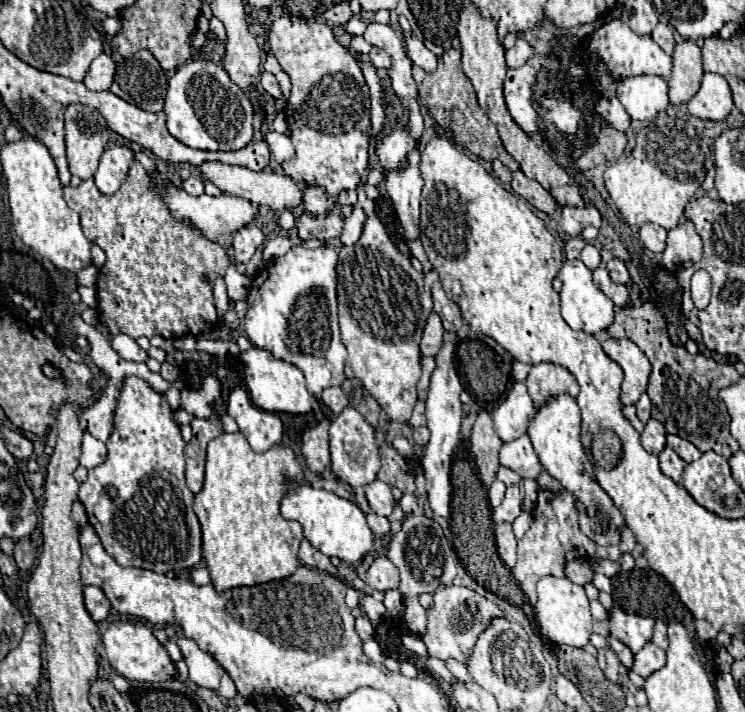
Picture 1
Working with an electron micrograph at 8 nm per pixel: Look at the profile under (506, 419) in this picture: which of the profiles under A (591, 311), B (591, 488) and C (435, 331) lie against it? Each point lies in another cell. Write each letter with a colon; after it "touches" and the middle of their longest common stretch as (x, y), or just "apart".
A: apart
B: touches (529, 421)
C: apart

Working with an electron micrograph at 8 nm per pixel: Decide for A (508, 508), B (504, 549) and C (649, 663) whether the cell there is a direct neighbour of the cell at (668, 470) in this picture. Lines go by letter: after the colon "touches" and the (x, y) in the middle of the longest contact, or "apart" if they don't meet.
A: apart
B: apart
C: apart

